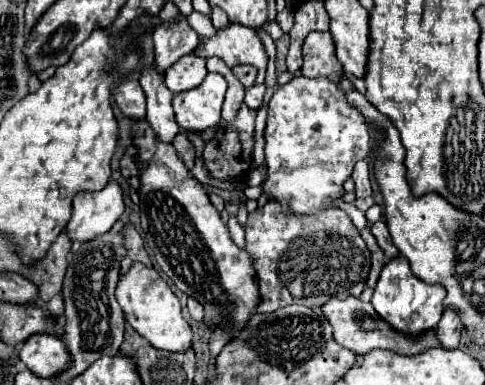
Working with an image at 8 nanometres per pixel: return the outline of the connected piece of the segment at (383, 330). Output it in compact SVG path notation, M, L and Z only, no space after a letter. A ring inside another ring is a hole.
M347 297L345 301L341 299L333 299L323 307L323 315L325 319L333 325L333 335L337 339L339 345L351 349L355 355L363 355L369 349L389 349L401 355L415 355L421 353L425 349L437 347L439 339L435 329L423 331L421 335L405 335L405 333L397 333L397 329L393 329L383 317L379 317L379 313L373 309L371 303L365 303L357 297Z

